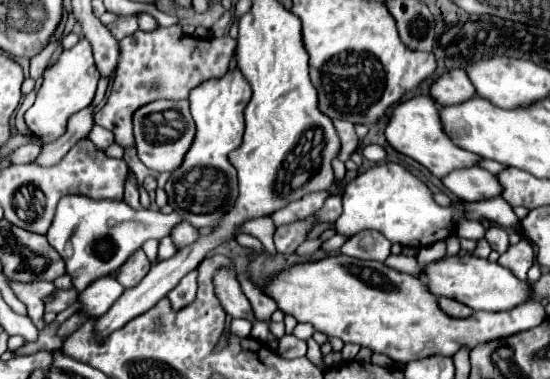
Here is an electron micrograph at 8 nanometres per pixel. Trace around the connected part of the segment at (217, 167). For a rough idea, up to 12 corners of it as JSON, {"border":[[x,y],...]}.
{"border":[[240,69],[188,95],[196,139],[166,183],[194,227],[238,197],[228,155],[252,89]]}

